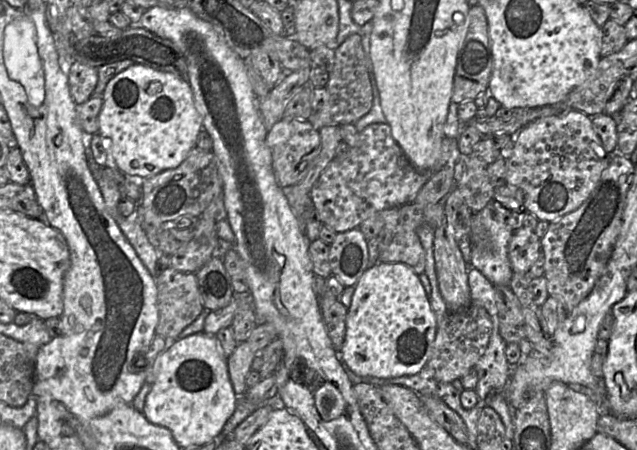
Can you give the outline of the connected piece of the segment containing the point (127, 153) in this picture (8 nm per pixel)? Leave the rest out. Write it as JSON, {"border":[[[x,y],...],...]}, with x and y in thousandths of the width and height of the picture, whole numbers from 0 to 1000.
{"border":[[[212,140],[170,182],[160,220],[155,296],[165,307],[163,329],[171,333],[182,371],[193,387],[237,396],[259,378],[279,371],[308,324],[319,267],[306,238],[295,178]]]}

